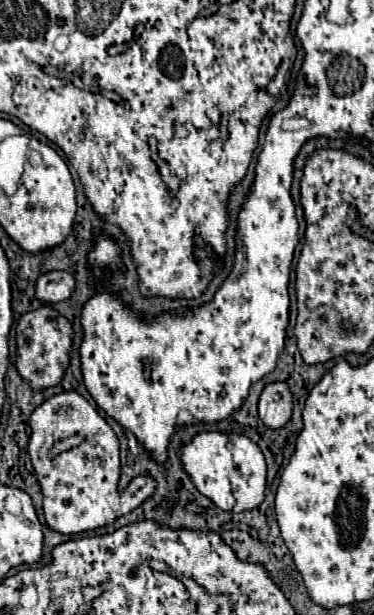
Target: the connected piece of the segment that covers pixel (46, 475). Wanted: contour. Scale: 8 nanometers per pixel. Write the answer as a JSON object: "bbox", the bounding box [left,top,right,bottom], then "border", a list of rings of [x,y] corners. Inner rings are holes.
{"bbox":[28,393,156,535],"border":[[[74,393],[74,411],[62,411],[62,407],[54,407],[54,397],[44,401],[30,417],[30,427],[32,427],[32,435],[30,435],[30,443],[28,443],[28,453],[34,465],[34,471],[38,475],[38,483],[42,485],[42,497],[44,497],[44,517],[46,523],[64,535],[76,535],[82,531],[92,531],[92,529],[100,529],[106,527],[110,523],[114,523],[120,515],[125,515],[134,511],[146,497],[150,497],[156,489],[154,479],[150,477],[136,477],[130,481],[130,485],[122,491],[118,491],[118,481],[120,481],[120,451],[118,451],[118,437],[114,435],[112,427],[104,421],[104,417],[100,417],[100,413],[78,393]],[[70,435],[82,435],[84,441],[78,447],[72,447],[60,455],[56,455],[54,459],[48,457],[48,451],[54,447],[54,443],[70,437]]]}

